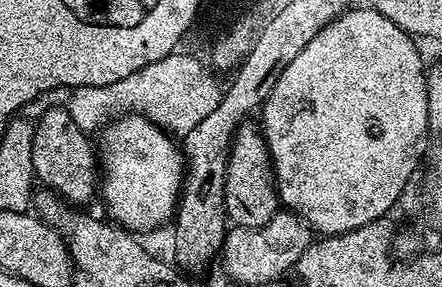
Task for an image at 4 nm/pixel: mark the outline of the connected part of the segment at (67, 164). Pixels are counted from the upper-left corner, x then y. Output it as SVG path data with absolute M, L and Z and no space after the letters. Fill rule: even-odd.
M48 110L35 123L32 159L34 172L41 187L53 190L69 204L84 204L98 194L98 154L88 143L89 135L64 110Z

